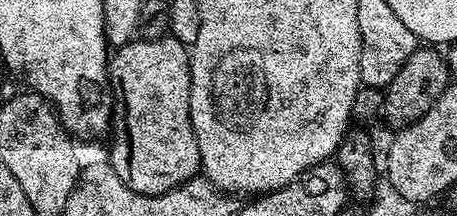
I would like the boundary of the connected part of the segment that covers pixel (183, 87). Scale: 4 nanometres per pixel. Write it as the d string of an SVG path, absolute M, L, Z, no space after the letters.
M170 34L156 40L139 38L111 53L108 62L108 86L112 93L112 169L124 185L138 194L161 196L181 188L188 180L197 179L201 171L198 142L190 118L190 55L189 45L178 42Z

